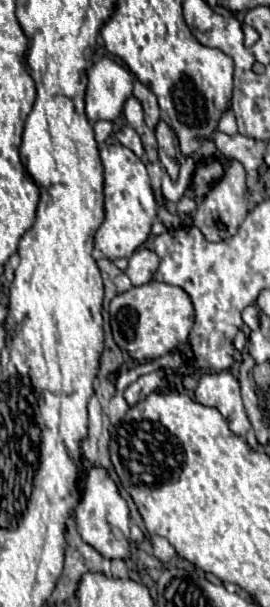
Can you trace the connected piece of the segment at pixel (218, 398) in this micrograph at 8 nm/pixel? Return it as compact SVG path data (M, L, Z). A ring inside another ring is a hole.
M228 370L202 374L194 396L202 406L216 408L236 436L246 436L250 430L250 420L240 398L238 380Z

